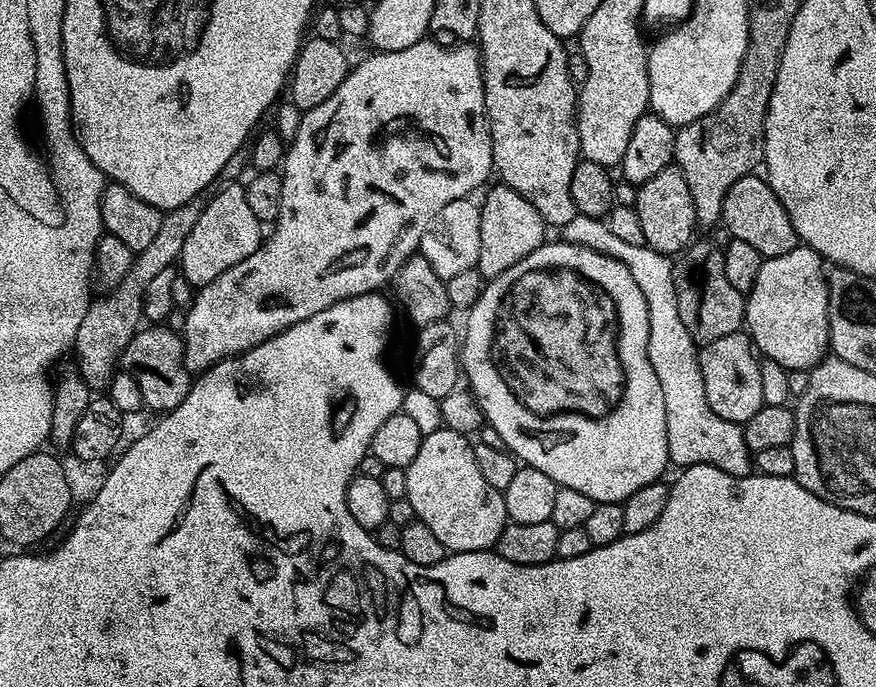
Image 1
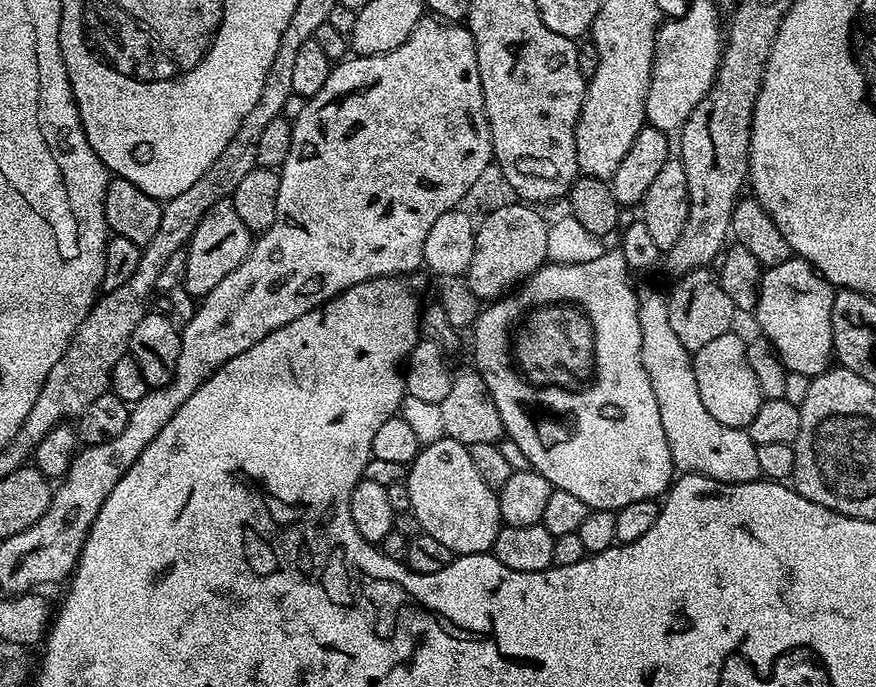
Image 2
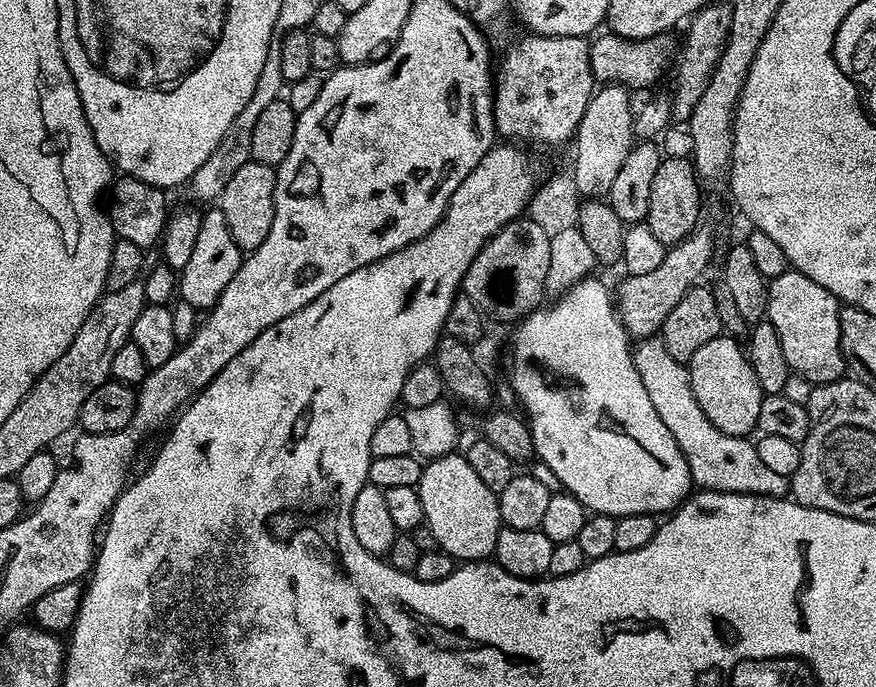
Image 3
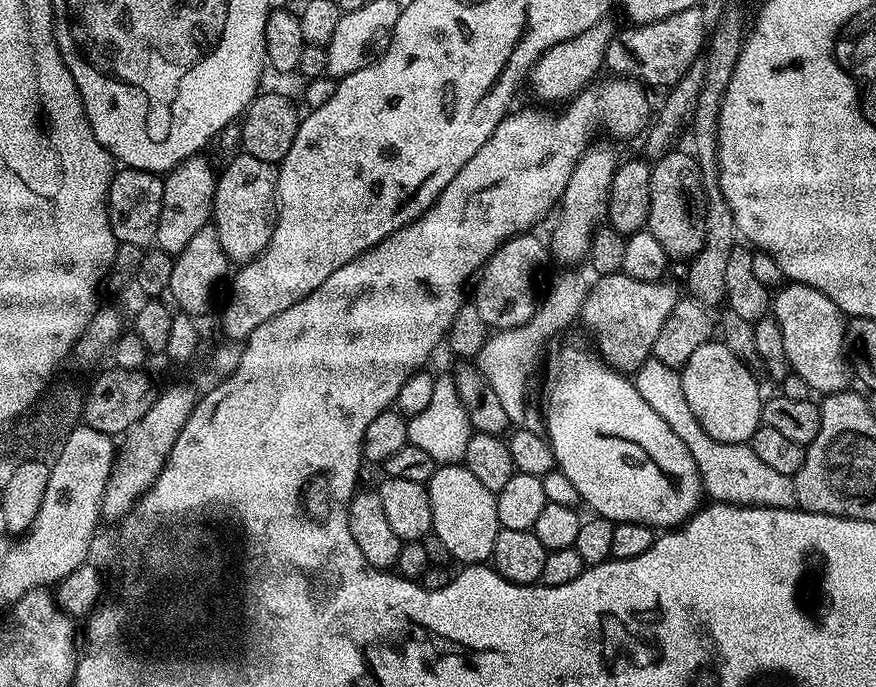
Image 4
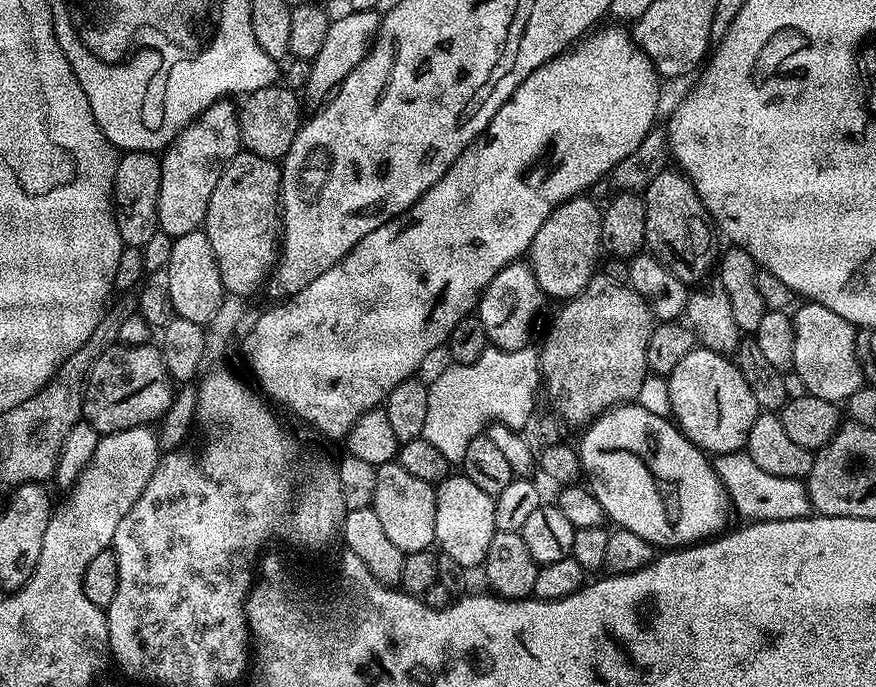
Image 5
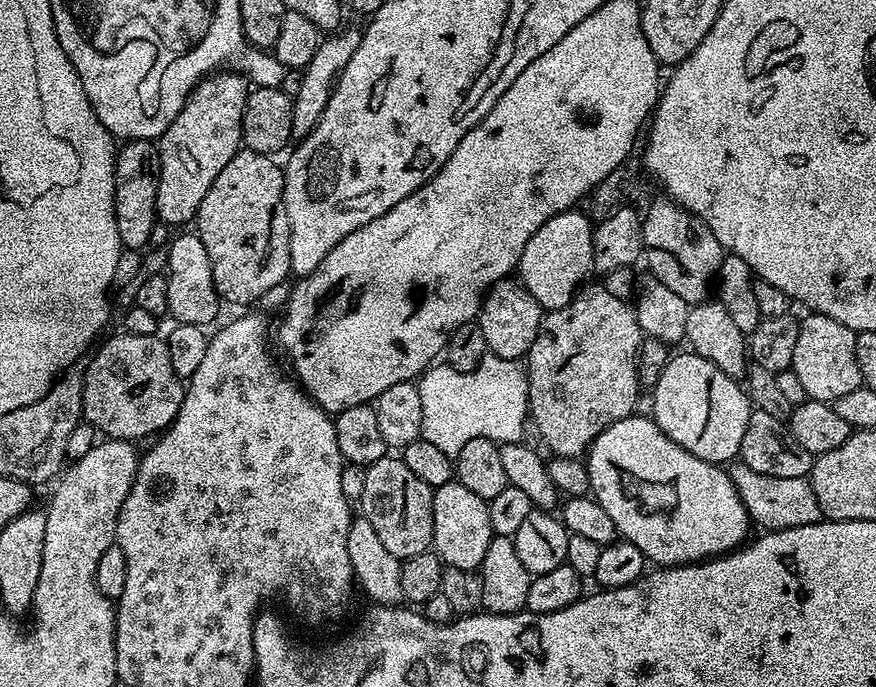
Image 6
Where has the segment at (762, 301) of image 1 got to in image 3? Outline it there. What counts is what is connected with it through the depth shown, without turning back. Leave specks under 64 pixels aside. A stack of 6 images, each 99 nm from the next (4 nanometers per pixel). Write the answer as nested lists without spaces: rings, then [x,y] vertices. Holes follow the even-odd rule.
[[[787,270],[780,277],[774,277],[770,280],[768,286],[768,311],[766,319],[774,326],[774,330],[778,330],[778,342],[782,342],[782,354],[786,354],[786,362],[791,371],[797,372],[802,378],[806,378],[812,385],[829,384],[835,380],[841,379],[845,375],[846,365],[844,363],[844,351],[840,348],[840,309],[842,305],[840,301],[835,300],[830,294],[830,290],[822,290],[822,286],[818,286],[818,282],[814,282],[814,278],[806,278],[806,274],[795,270]]]

